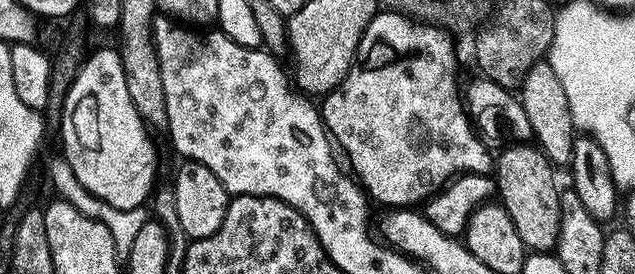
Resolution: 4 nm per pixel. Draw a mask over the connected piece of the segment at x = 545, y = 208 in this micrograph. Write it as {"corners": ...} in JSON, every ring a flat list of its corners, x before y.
{"corners":[[515,142,501,150,502,157,499,155,496,160,496,192,502,207,508,210,520,239,531,253,553,253,562,233,562,192,554,177,555,165,530,142]]}

